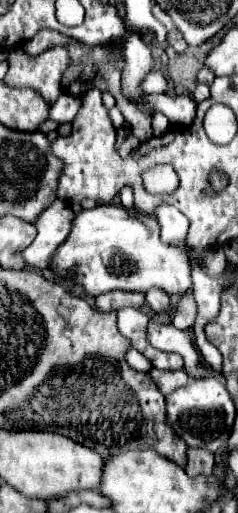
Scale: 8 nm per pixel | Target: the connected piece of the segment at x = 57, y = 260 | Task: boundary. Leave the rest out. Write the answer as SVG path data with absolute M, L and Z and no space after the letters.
M96 205L90 211L76 213L68 237L56 247L50 257L50 271L60 277L70 277L90 297L104 291L124 289L142 291L162 287L168 295L184 295L192 287L190 259L186 249L164 245L160 241L160 225L154 215L128 211L122 205Z

